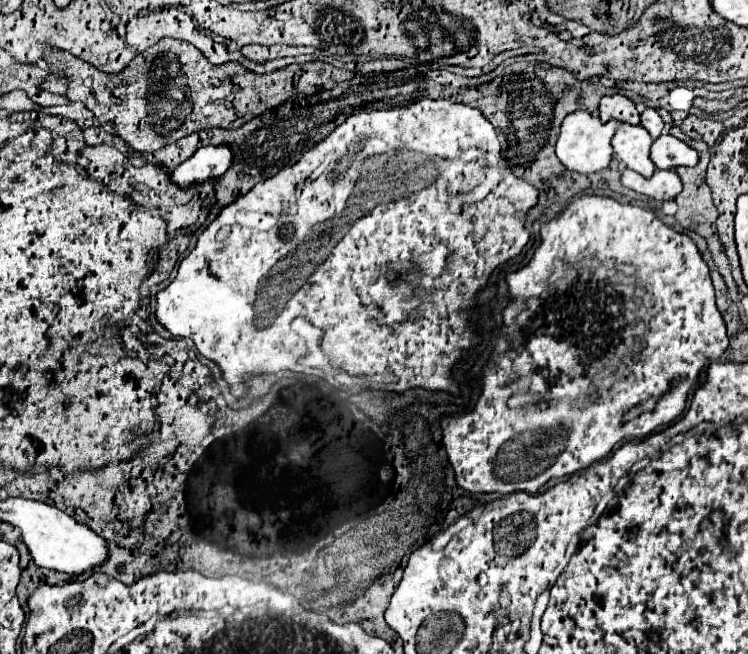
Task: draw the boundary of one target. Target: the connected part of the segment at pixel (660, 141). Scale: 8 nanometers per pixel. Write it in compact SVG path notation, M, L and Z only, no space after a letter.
M672 135L658 137L652 145L650 157L658 169L674 169L678 165L694 167L698 163L698 153Z

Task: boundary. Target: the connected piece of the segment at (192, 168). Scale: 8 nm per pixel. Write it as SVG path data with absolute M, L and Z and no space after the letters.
M230 145L202 147L174 169L172 181L180 187L188 187L190 183L202 183L206 177L220 177L226 169L230 169L230 161L234 161Z

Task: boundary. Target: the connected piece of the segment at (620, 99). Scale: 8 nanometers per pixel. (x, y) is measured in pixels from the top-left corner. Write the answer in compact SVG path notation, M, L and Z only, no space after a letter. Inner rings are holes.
M604 95L600 99L600 119L608 121L608 119L618 119L622 123L632 123L636 125L640 121L636 105L624 97L624 95Z

